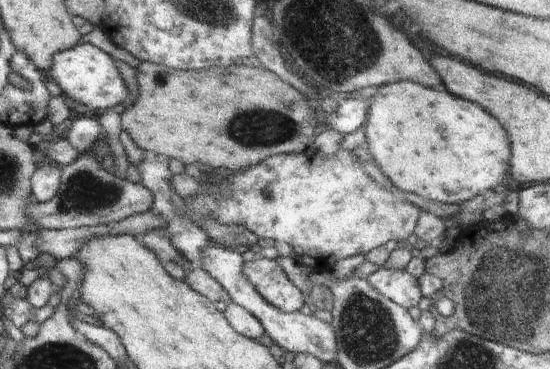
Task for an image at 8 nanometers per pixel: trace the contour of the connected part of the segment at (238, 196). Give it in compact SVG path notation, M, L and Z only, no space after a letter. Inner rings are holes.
M338 148L332 158L318 156L316 150L304 149L299 153L281 154L264 159L261 163L244 172L227 174L228 198L196 194L182 200L182 212L196 225L206 216L214 216L216 222L226 225L242 225L264 240L285 243L294 250L293 258L312 272L329 273L338 260L357 254L365 255L369 250L384 246L390 240L408 240L416 232L421 210L413 203L404 200L404 195L380 186L362 166L354 151Z

